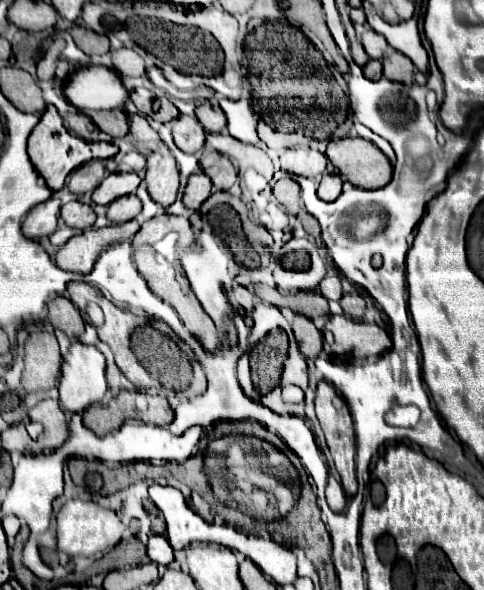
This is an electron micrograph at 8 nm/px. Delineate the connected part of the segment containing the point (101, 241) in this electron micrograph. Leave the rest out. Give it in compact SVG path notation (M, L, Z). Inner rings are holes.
M132 219L122 225L110 225L104 229L76 235L66 245L60 247L60 251L56 253L56 265L64 271L74 271L74 273L86 275L92 271L102 249L106 249L114 243L132 239L138 229L140 229L138 221Z

